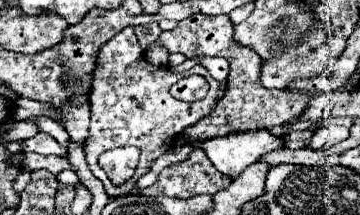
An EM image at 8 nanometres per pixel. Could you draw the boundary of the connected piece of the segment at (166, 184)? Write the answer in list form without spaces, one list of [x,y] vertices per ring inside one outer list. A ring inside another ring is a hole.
[[[194,148],[188,156],[188,160],[184,162],[176,162],[176,164],[170,164],[166,166],[158,180],[150,186],[150,188],[144,188],[142,194],[146,196],[170,196],[170,198],[182,198],[182,196],[196,196],[196,194],[216,194],[220,190],[226,190],[230,186],[230,178],[226,178],[224,174],[220,174],[212,162],[208,160],[206,152],[202,148]]]

